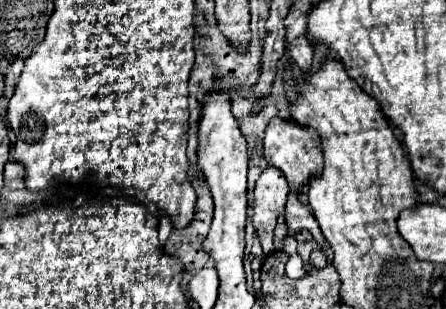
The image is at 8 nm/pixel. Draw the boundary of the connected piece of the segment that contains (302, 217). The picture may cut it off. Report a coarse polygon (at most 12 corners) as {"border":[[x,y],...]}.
{"border":[[291,191],[285,205],[289,233],[313,229],[313,213]]}

